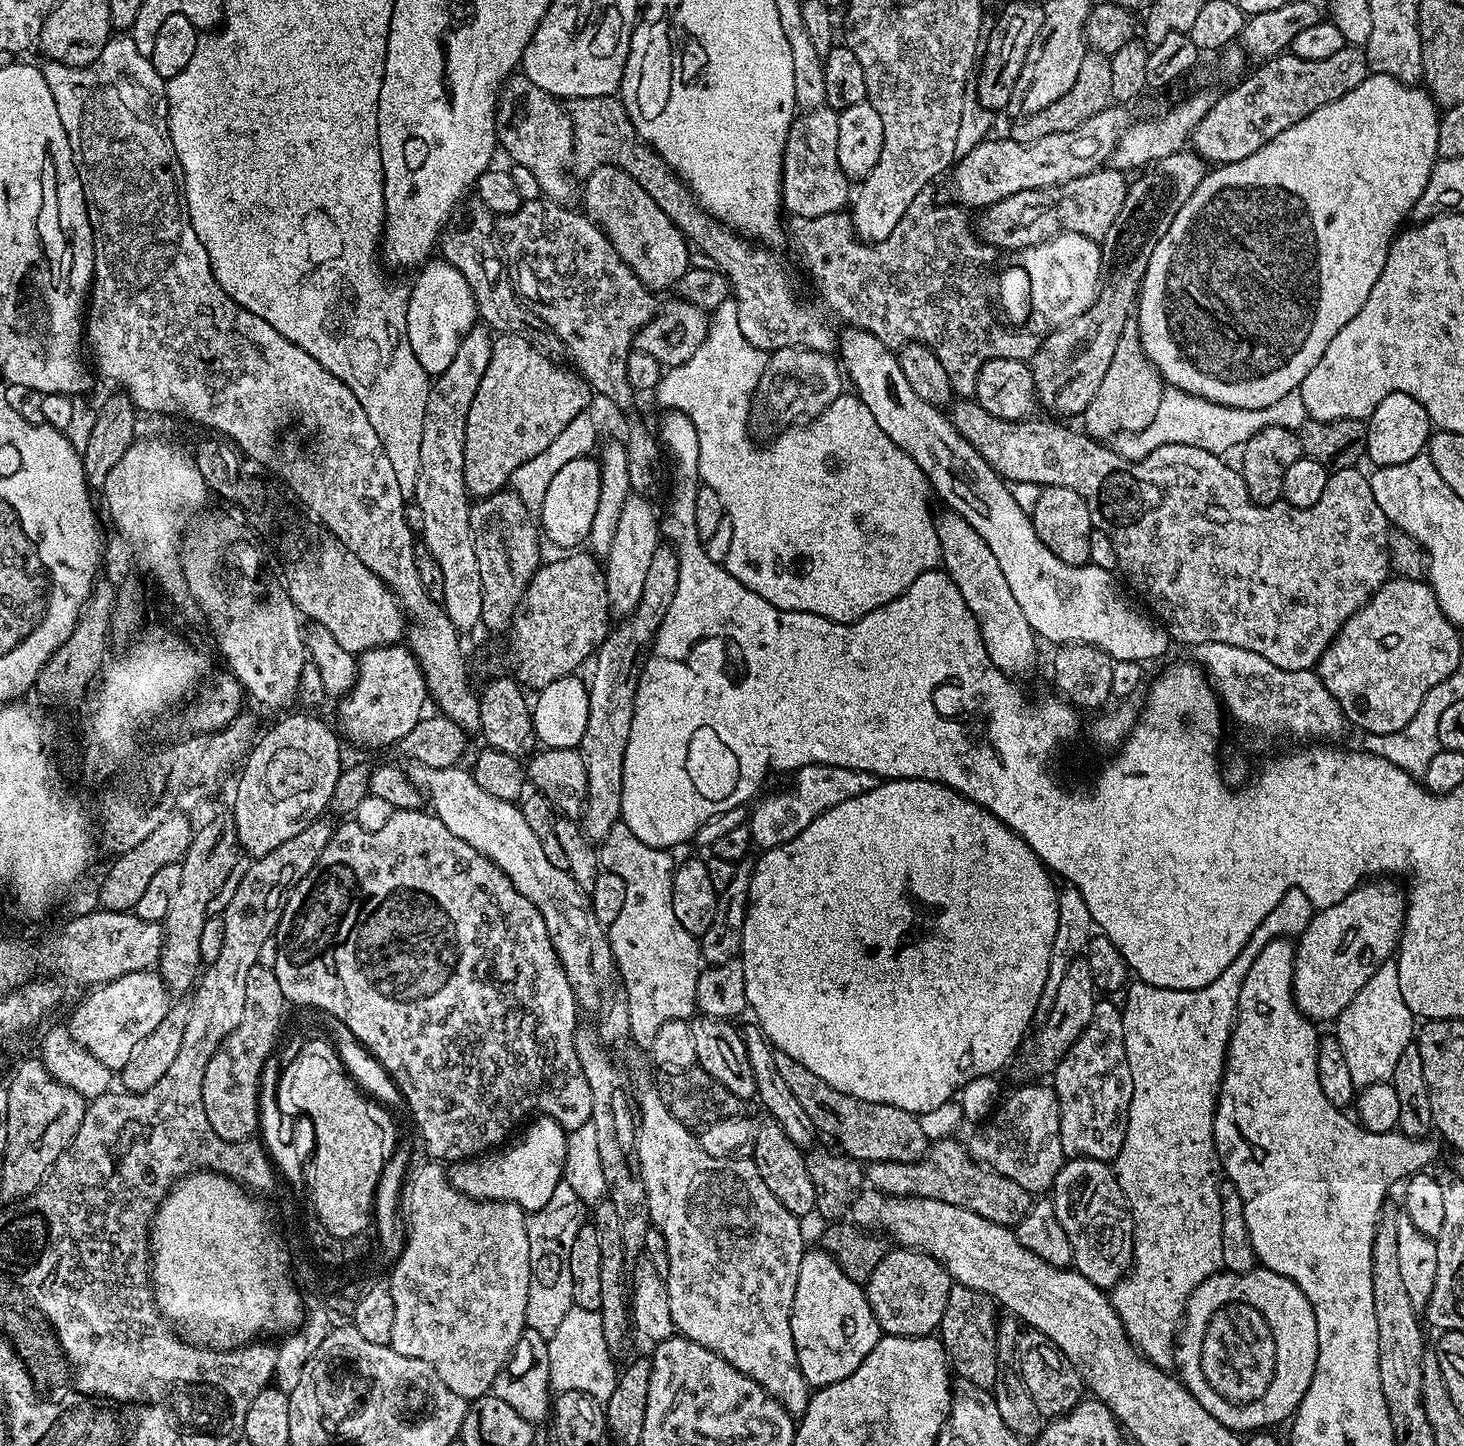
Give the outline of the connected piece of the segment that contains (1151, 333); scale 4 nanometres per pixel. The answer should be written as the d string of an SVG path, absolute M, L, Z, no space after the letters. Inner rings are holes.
M1369 74L1362 83L1354 86L1354 90L1314 110L1302 118L1302 122L1290 126L1290 130L1282 130L1278 138L1266 142L1266 146L1250 154L1250 158L1213 167L1205 174L1198 190L1186 198L1186 206L1182 206L1174 222L1170 222L1170 230L1162 234L1162 242L1154 246L1154 254L1150 254L1138 297L1142 350L1160 371L1160 379L1165 385L1210 402L1218 402L1222 406L1239 408L1265 408L1286 398L1286 394L1297 391L1306 374L1318 366L1318 358L1326 354L1326 346L1330 346L1334 334L1338 334L1338 330L1342 330L1342 326L1346 326L1346 322L1350 322L1350 318L1362 310L1366 298L1370 298L1370 290L1374 290L1374 282L1378 282L1380 268L1386 266L1388 248L1392 245L1393 240L1388 232L1396 236L1392 228L1401 231L1405 222L1400 216L1406 221L1409 219L1404 215L1404 208L1408 208L1408 204L1415 207L1412 200L1418 202L1418 198L1422 198L1420 188L1426 190L1426 182L1430 182L1432 168L1438 159L1436 151L1440 118L1436 101L1423 87L1403 84L1393 76Z

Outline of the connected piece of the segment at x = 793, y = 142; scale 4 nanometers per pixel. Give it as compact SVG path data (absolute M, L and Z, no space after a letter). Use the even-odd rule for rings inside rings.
M825 106L805 111L792 121L788 145L784 147L782 208L785 213L793 212L796 218L809 220L822 214L834 214L849 203L850 177L838 162L839 117L836 109Z

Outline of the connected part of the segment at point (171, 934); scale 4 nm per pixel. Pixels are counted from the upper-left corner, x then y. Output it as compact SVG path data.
M224 810L212 816L204 825L197 827L192 834L192 841L186 850L182 866L182 882L178 891L170 901L170 910L166 910L166 918L162 921L164 941L158 963L160 977L172 994L188 994L193 991L202 968L198 941L202 938L202 926L208 921L208 903L214 894L225 887L232 867L242 857L238 826L234 822L231 811Z

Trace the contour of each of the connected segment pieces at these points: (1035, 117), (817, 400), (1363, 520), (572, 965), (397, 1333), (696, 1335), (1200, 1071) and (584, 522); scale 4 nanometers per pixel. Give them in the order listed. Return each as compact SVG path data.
M1090 50L1086 53L1082 58L1082 67L1078 70L1078 78L1074 82L1074 86L1070 86L1070 90L1066 90L1066 94L1062 94L1062 98L1058 98L1058 102L1050 102L1050 106L1046 106L1046 110L1038 110L1038 114L1030 114L1017 119L1013 123L1016 125L1010 132L1010 139L1014 142L1029 144L1038 142L1038 138L1046 138L1049 134L1066 134L1066 130L1074 130L1078 126L1082 126L1082 122L1094 118L1094 114L1109 107L1113 103L1110 90L1111 61L1112 57L1101 52Z
M783 348L773 352L766 367L758 373L754 394L765 404L771 417L780 422L812 416L813 412L824 412L830 402L842 394L842 368L832 358L829 353L809 348Z
M972 398L957 399L951 405L950 419L952 425L958 430L958 434L962 434L962 438L966 438L966 442L970 442L970 446L974 446L974 450L978 450L978 454L982 454L982 458L986 458L988 465L998 475L1004 477L1005 481L1012 484L1030 482L1045 488L1066 486L1066 490L1074 490L1074 494L1082 494L1082 498L1090 510L1092 527L1102 530L1102 534L1106 534L1106 538L1110 538L1110 543L1113 544L1114 550L1118 554L1119 571L1124 572L1125 578L1132 583L1133 590L1153 608L1151 611L1154 613L1155 619L1167 628L1169 637L1173 641L1181 640L1182 643L1189 644L1189 646L1222 642L1226 646L1238 646L1253 652L1256 649L1258 636L1264 634L1264 620L1282 622L1286 634L1308 634L1308 640L1298 640L1300 646L1304 646L1304 652L1300 652L1300 654L1298 652L1296 654L1294 652L1272 654L1272 650L1270 650L1270 652L1266 652L1268 660L1274 658L1274 666L1282 666L1282 670L1290 670L1291 672L1306 670L1307 668L1315 669L1320 663L1322 654L1330 646L1330 642L1340 633L1340 627L1384 585L1385 580L1389 579L1388 533L1390 525L1386 514L1382 514L1382 506L1378 506L1378 502L1374 502L1374 490L1370 490L1368 476L1365 473L1360 473L1361 469L1359 467L1335 469L1328 477L1326 491L1322 494L1322 498L1318 498L1318 502L1314 502L1314 506L1309 508L1295 508L1283 502L1256 504L1250 498L1250 494L1246 490L1244 477L1240 475L1239 471L1233 465L1231 468L1224 461L1227 459L1221 458L1217 453L1210 450L1202 450L1198 446L1167 444L1158 450L1154 450L1154 454L1150 454L1142 461L1128 461L1126 458L1119 456L1107 443L1089 436L1087 431L1079 430L1080 432L1075 432L1074 429L1067 428L1064 425L1067 423L1053 422L1051 419L1048 419L1048 421L1036 420L1037 418L1027 420L994 418L989 412L982 410L982 406Z
M410 762L406 771L412 784L425 794L427 801L429 798L433 815L456 837L490 857L509 876L518 892L539 909L575 992L577 1005L583 1009L593 1007L598 1012L600 1024L597 1022L596 1028L605 1045L626 1042L631 1035L629 1012L623 1004L619 971L609 946L607 929L595 917L587 891L578 886L565 867L546 854L519 805L487 794L478 786L471 771L462 766L430 767Z
M427 1162L420 1169L413 1171L405 1179L402 1189L402 1220L406 1225L404 1246L395 1263L391 1265L390 1283L394 1294L394 1330L390 1333L391 1348L398 1354L406 1354L406 1358L422 1358L422 1362L430 1362L434 1370L438 1370L438 1378L454 1390L466 1401L477 1400L479 1396L487 1396L492 1391L492 1384L498 1374L504 1371L512 1358L512 1351L518 1338L526 1327L526 1298L530 1294L530 1238L526 1213L519 1204L507 1204L504 1200L473 1200L464 1192L454 1187L445 1165L440 1162Z
M644 1084L640 1088L640 1100L638 1096L638 1135L636 1137L636 1163L640 1166L640 1177L646 1186L646 1202L650 1206L650 1218L652 1226L657 1228L666 1238L666 1250L670 1254L670 1270L666 1283L668 1286L668 1301L675 1331L685 1336L688 1340L698 1342L714 1354L726 1358L730 1366L734 1366L742 1374L754 1378L758 1386L762 1386L775 1400L782 1402L782 1406L793 1418L803 1416L808 1408L810 1399L810 1385L798 1366L796 1347L794 1346L794 1334L790 1330L790 1314L794 1306L794 1290L798 1290L798 1266L802 1266L802 1258L806 1251L804 1245L804 1232L800 1229L801 1217L790 1214L774 1194L770 1194L766 1182L762 1182L762 1174L758 1174L756 1161L731 1160L730 1158L714 1158L702 1150L699 1139L689 1134L682 1122L670 1114L670 1110L664 1104L664 1097L659 1087L651 1088Z
M1287 888L1282 894L1282 898L1278 902L1278 906L1274 906L1274 910L1270 910L1270 914L1266 914L1266 918L1262 918L1262 922L1258 927L1251 929L1248 941L1243 950L1238 954L1238 958L1234 958L1234 962L1230 962L1230 966L1226 966L1226 970L1222 970L1222 974L1218 978L1214 978L1214 982L1210 982L1210 986L1205 988L1199 988L1198 990L1176 990L1176 991L1166 991L1163 988L1155 988L1149 984L1142 984L1139 982L1132 982L1127 985L1126 993L1128 992L1128 997L1125 998L1124 1004L1122 1003L1122 1011L1124 1017L1122 1018L1122 1030L1124 1031L1124 1037L1126 1038L1126 1058L1130 1062L1130 1074L1132 1075L1132 1081L1134 1082L1134 1094L1132 1095L1132 1101L1130 1102L1130 1114L1128 1115L1128 1129L1126 1130L1126 1138L1122 1142L1122 1150L1116 1155L1114 1161L1114 1171L1116 1173L1116 1181L1118 1186L1122 1186L1122 1194L1126 1198L1128 1203L1128 1211L1132 1214L1132 1267L1130 1271L1125 1275L1123 1280L1120 1280L1116 1284L1115 1288L1111 1289L1110 1299L1114 1310L1118 1314L1118 1318L1122 1318L1122 1326L1126 1330L1128 1339L1131 1340L1132 1344L1137 1348L1137 1350L1145 1356L1151 1364L1156 1365L1157 1368L1163 1368L1165 1370L1171 1369L1174 1364L1174 1357L1176 1354L1176 1333L1180 1330L1180 1322L1184 1319L1184 1311L1188 1305L1188 1299L1190 1298L1192 1292L1198 1285L1202 1282L1206 1282L1206 1278L1210 1278L1216 1272L1221 1271L1224 1268L1224 1263L1222 1262L1222 1218L1224 1217L1224 1202L1220 1198L1220 1185L1222 1183L1222 1169L1220 1167L1220 1155L1216 1153L1216 1143L1214 1142L1214 1114L1216 1113L1216 1098L1220 1091L1220 1083L1224 1077L1224 1061L1228 1059L1228 1041L1232 1039L1232 1030L1236 1023L1236 1007L1238 1006L1238 994L1242 990L1242 982L1246 978L1246 974L1250 970L1250 966L1254 962L1254 958L1258 958L1258 954L1270 941L1279 940L1281 938L1296 938L1299 937L1300 933L1306 930L1306 926L1311 922L1314 915L1314 909L1310 898L1306 898L1306 894L1300 888Z
M591 455L566 462L566 466L554 474L550 490L546 490L546 498L538 510L538 524L543 535L547 539L549 536L558 547L564 548L560 550L575 549L576 540L587 541L590 526L594 522L594 510L598 510L599 493L600 465Z

